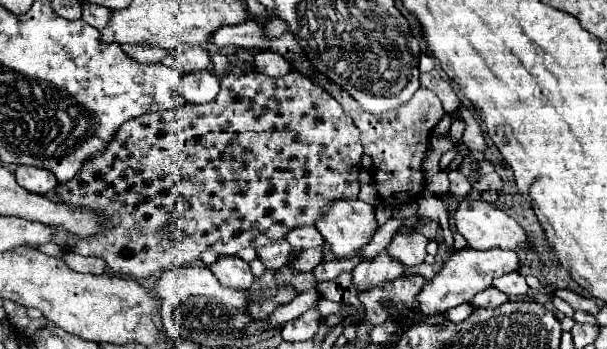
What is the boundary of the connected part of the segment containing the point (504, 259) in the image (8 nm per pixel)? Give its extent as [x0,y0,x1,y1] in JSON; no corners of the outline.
[417,246,519,314]

